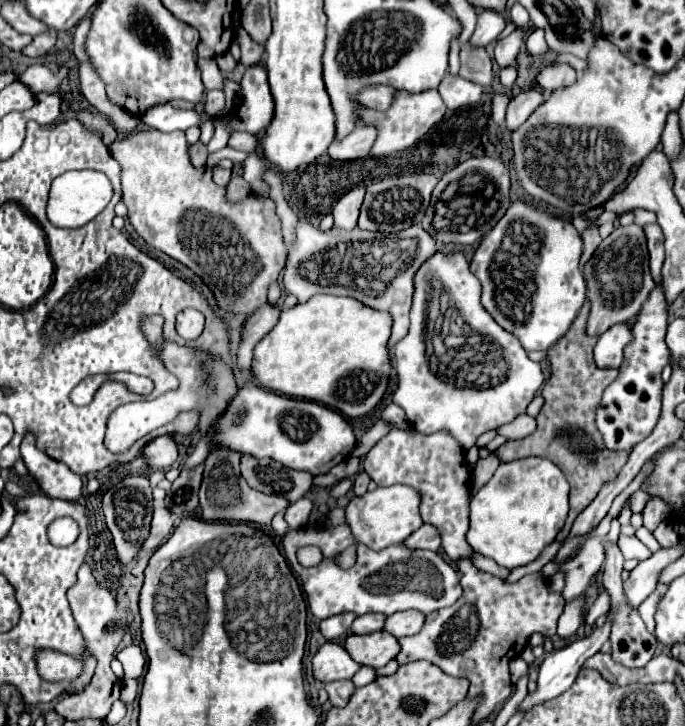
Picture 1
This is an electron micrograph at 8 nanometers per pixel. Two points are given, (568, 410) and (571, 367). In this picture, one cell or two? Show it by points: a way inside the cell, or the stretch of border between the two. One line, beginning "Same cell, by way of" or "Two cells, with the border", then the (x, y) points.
Same cell, by way of (565, 389)

